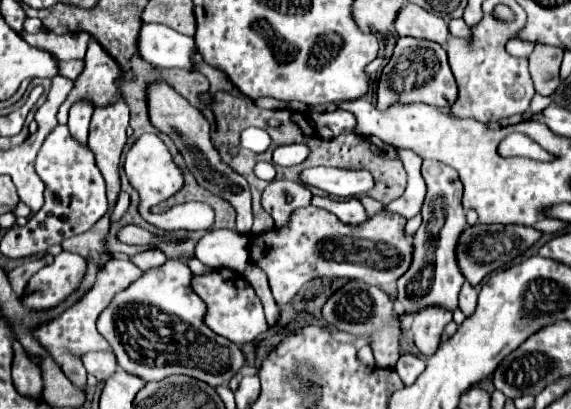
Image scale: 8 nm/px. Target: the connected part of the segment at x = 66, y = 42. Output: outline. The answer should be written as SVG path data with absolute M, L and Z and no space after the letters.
M38 32L38 34L24 34L22 38L40 50L50 52L58 62L68 61L72 59L83 59L85 57L89 42L90 34L86 32L72 32L72 34L54 34L54 32Z

